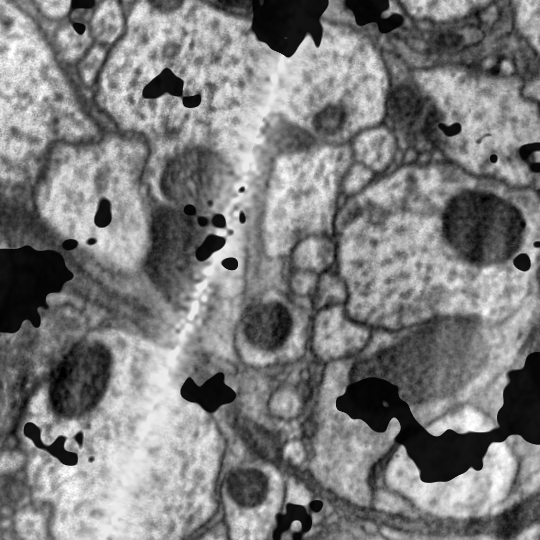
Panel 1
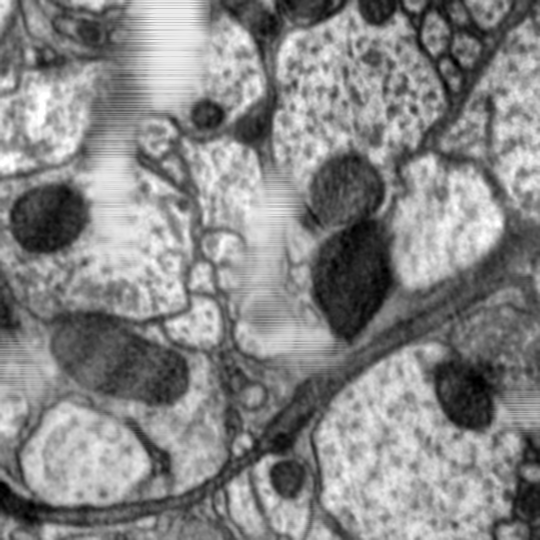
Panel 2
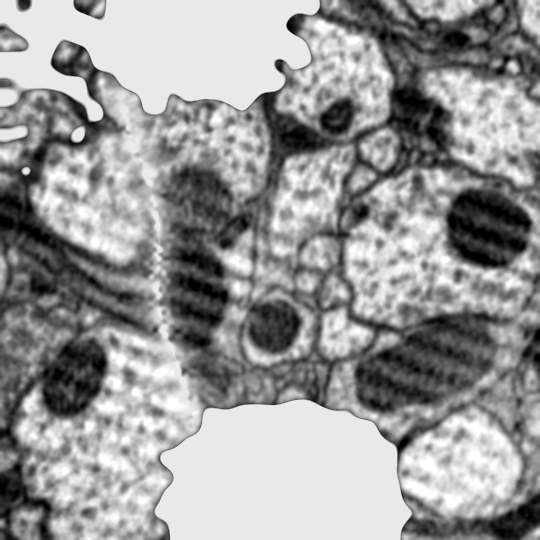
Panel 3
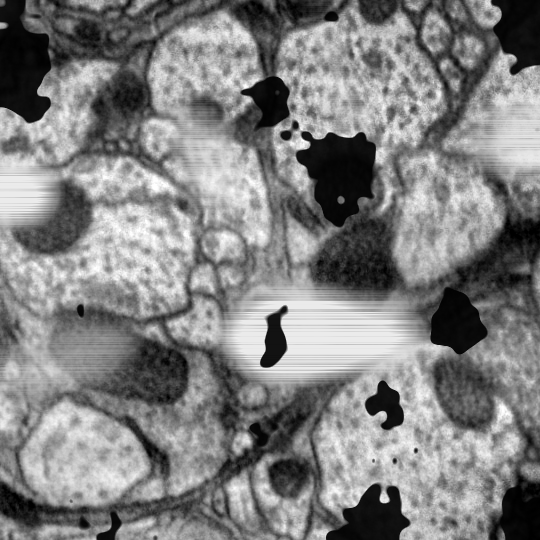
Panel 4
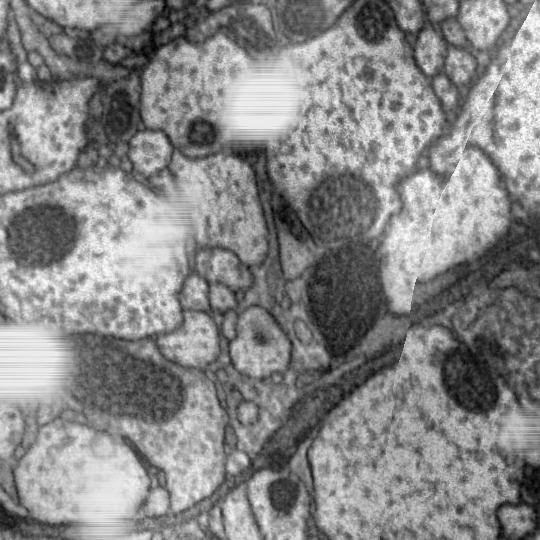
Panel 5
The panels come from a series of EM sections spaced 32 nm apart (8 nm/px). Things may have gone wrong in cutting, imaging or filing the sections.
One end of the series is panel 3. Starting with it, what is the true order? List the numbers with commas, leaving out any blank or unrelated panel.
3, 1, 4, 2, 5

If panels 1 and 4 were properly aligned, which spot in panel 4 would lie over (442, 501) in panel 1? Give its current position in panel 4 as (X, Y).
(93, 491)

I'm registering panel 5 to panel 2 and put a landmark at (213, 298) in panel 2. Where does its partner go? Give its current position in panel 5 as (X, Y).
(208, 315)

